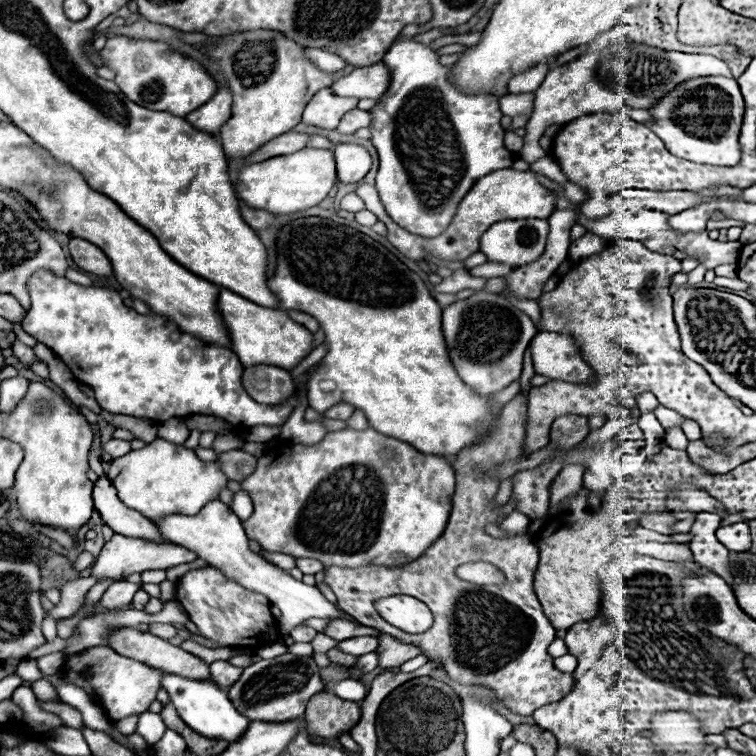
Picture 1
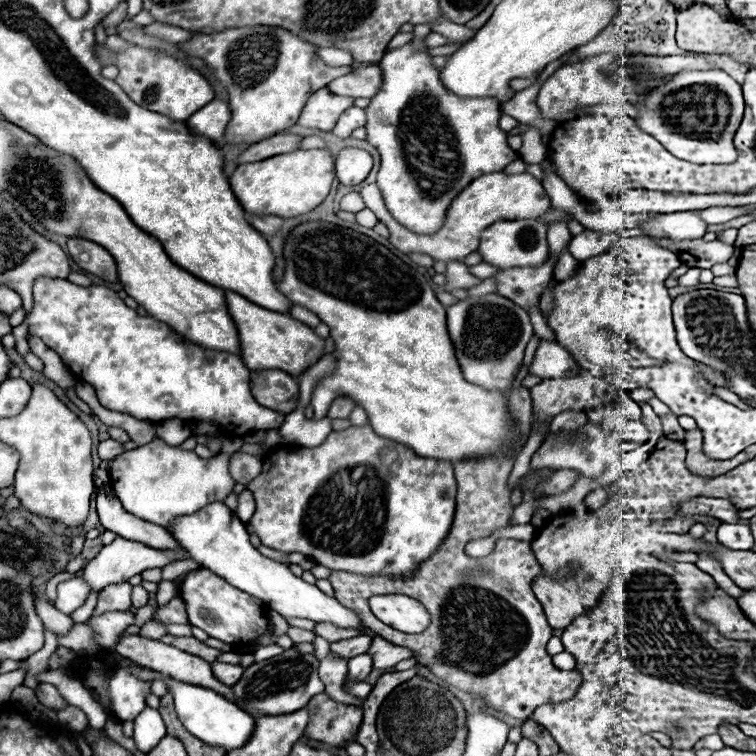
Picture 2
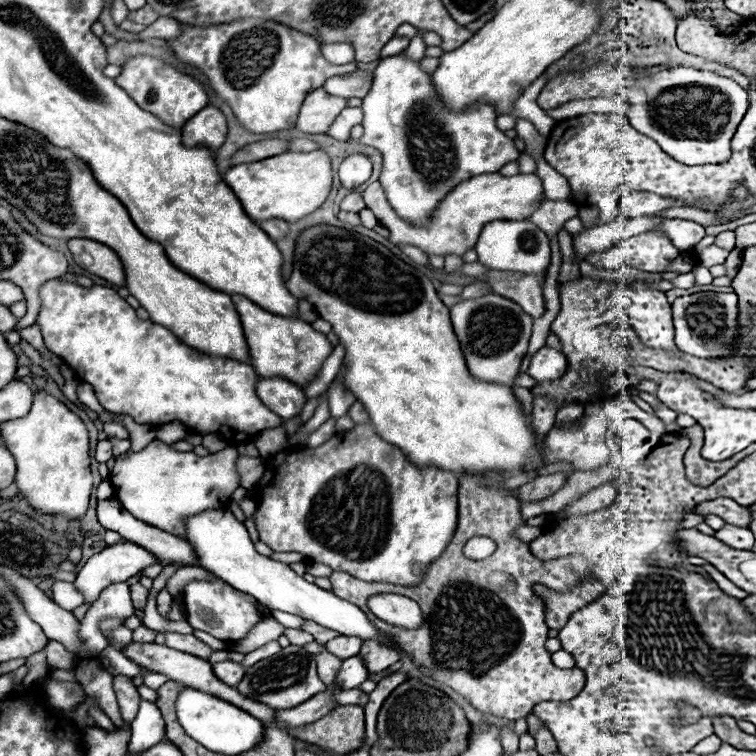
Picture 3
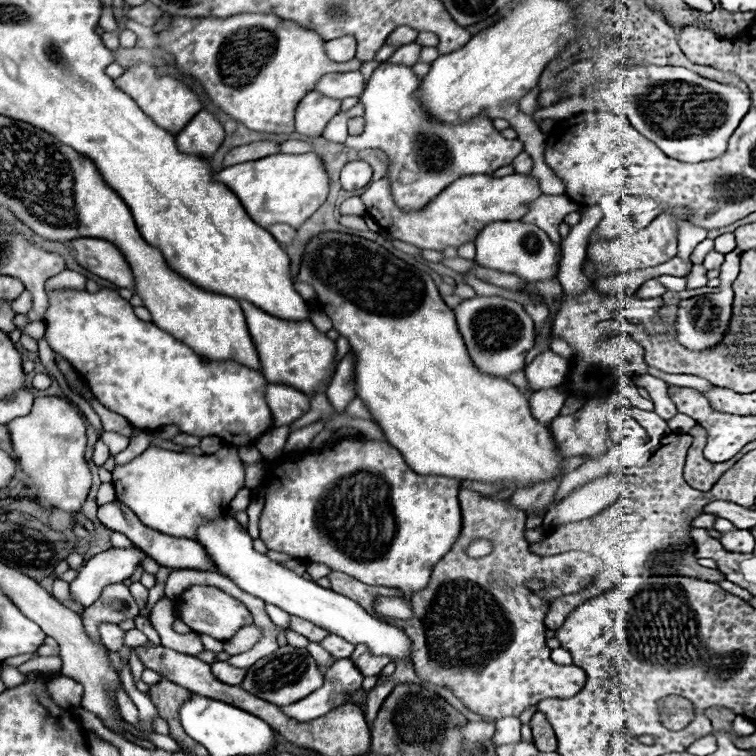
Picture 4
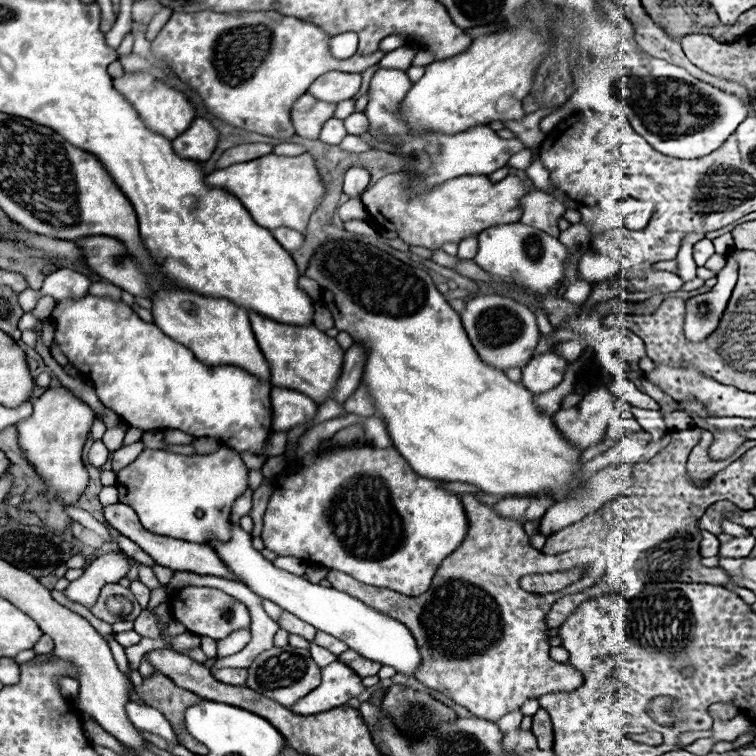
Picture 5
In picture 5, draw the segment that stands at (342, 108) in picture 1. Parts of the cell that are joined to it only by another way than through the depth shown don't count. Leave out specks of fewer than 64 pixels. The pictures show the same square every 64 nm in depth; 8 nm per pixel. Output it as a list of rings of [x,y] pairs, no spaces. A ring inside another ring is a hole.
[[[304,94],[292,106],[292,122],[298,136],[316,140],[324,122],[336,112],[336,104],[316,100],[312,94]]]

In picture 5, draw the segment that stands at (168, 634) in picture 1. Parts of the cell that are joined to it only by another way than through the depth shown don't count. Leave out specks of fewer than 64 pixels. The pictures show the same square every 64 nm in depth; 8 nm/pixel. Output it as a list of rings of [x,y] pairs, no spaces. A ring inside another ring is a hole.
[[[128,630],[128,632],[118,632],[116,640],[118,640],[118,642],[120,642],[124,648],[128,648],[128,646],[138,644],[138,642],[142,640],[142,636],[140,636],[138,632],[134,632],[134,630]]]

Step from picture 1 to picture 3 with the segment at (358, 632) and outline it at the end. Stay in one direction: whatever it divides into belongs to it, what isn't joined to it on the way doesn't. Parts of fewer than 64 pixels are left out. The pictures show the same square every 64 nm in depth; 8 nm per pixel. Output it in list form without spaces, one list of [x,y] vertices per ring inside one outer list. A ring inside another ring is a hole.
[[[306,620],[306,624],[304,624],[304,628],[302,628],[302,630],[310,632],[310,634],[314,636],[314,640],[316,640],[316,642],[320,642],[320,644],[326,644],[328,640],[334,640],[334,638],[338,638],[338,636],[340,636],[340,632],[330,630],[330,628],[324,628],[324,626],[314,624],[314,622],[308,622],[308,620]]]

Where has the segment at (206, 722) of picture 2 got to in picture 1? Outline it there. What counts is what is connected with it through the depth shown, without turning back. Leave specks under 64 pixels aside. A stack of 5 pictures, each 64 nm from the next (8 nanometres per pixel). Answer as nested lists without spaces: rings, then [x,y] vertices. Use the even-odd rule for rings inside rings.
[[[166,674],[162,678],[162,688],[170,694],[172,704],[176,706],[180,718],[198,734],[206,738],[224,738],[228,742],[234,742],[242,736],[242,732],[248,728],[248,718],[242,718],[242,714],[232,706],[228,700],[228,694],[214,682],[208,680],[192,680],[182,676]]]

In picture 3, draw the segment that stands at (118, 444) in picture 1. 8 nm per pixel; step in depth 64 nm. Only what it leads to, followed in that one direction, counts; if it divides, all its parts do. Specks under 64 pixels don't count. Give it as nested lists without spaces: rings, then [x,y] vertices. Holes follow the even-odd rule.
[[[100,440],[96,446],[96,460],[98,462],[108,462],[112,458],[112,442],[110,440]]]

